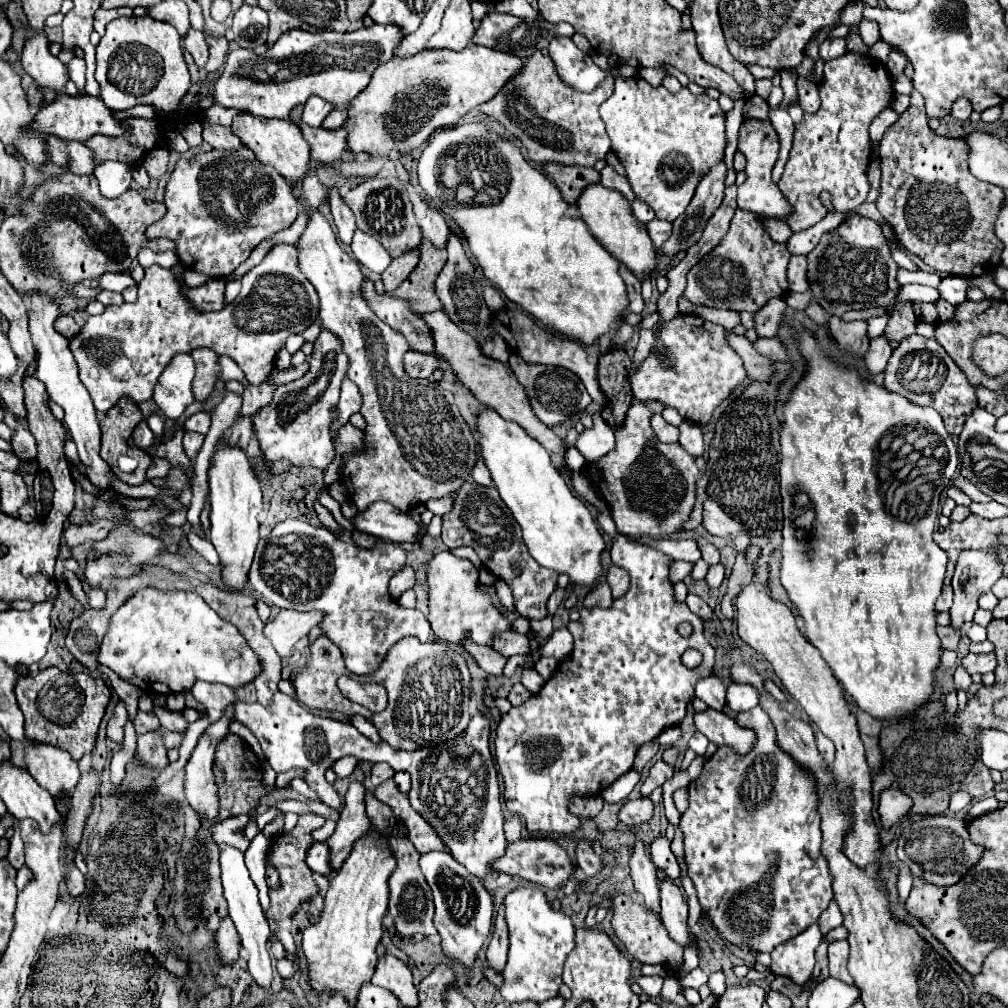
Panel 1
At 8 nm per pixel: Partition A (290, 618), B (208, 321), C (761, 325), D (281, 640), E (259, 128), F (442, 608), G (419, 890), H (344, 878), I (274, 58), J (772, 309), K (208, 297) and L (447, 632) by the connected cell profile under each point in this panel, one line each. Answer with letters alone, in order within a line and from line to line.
A D
B
C J
E
F L
G
H
I
K

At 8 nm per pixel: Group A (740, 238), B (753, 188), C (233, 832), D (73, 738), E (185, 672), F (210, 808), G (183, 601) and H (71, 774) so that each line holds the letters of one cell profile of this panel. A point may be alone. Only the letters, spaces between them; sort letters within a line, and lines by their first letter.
A
B
C
D
E G
F
H

